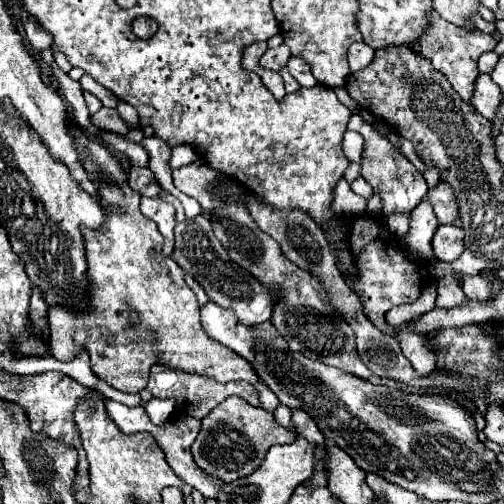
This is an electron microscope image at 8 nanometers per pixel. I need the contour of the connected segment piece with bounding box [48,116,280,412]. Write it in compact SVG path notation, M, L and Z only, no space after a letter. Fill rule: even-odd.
M70 116L68 130L76 140L76 148L86 172L100 182L100 200L106 222L96 230L84 228L90 310L88 306L56 306L48 310L52 328L52 356L62 362L70 362L80 350L88 350L92 372L112 388L126 394L138 394L146 388L152 364L212 376L218 382L246 380L256 386L262 408L274 412L280 402L272 390L260 384L252 364L230 348L212 340L202 330L198 302L194 292L184 282L184 270L180 270L172 258L162 256L162 236L158 234L154 222L142 216L142 196L128 186L128 174L120 160L98 138L84 134ZM130 310L138 312L136 324L128 320Z

